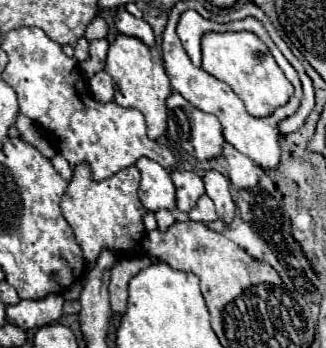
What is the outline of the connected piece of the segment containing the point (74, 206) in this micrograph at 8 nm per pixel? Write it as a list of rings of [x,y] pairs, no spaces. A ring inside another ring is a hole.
[[[133,165],[99,183],[95,183],[91,175],[87,175],[87,167],[75,167],[73,179],[65,191],[65,197],[61,199],[61,209],[63,217],[67,219],[67,223],[75,233],[77,243],[83,249],[85,271],[89,271],[95,265],[97,257],[105,249],[125,257],[145,255],[141,245],[145,237],[143,225],[145,207],[139,201],[137,189],[139,189],[139,169]]]

